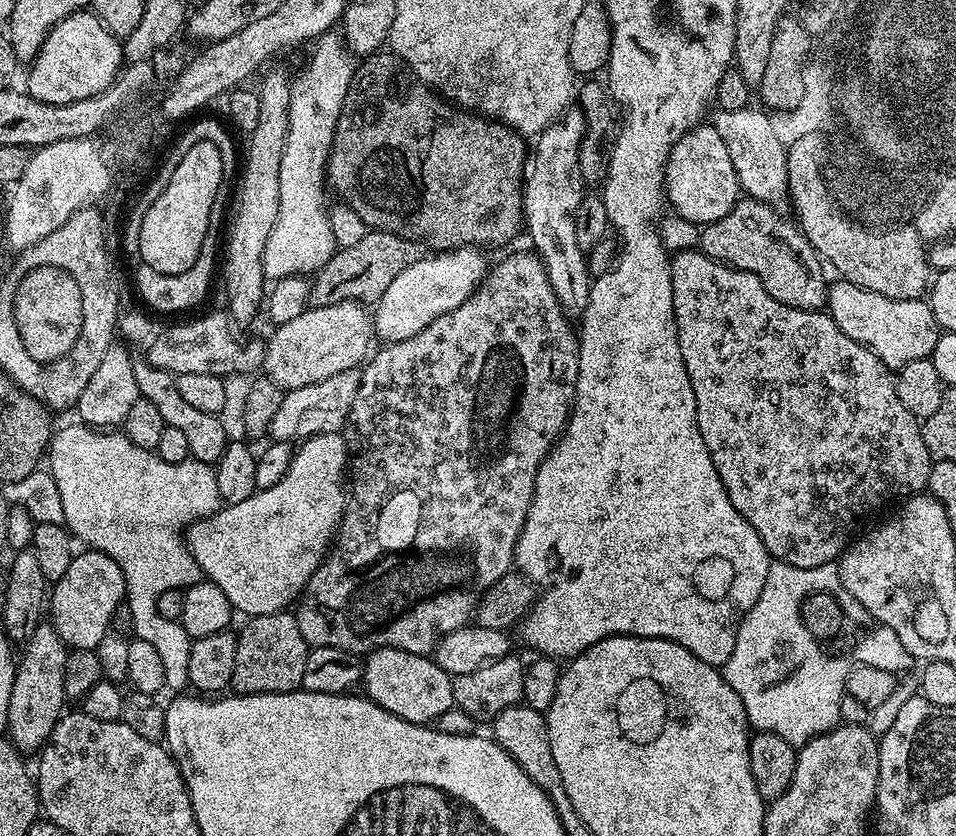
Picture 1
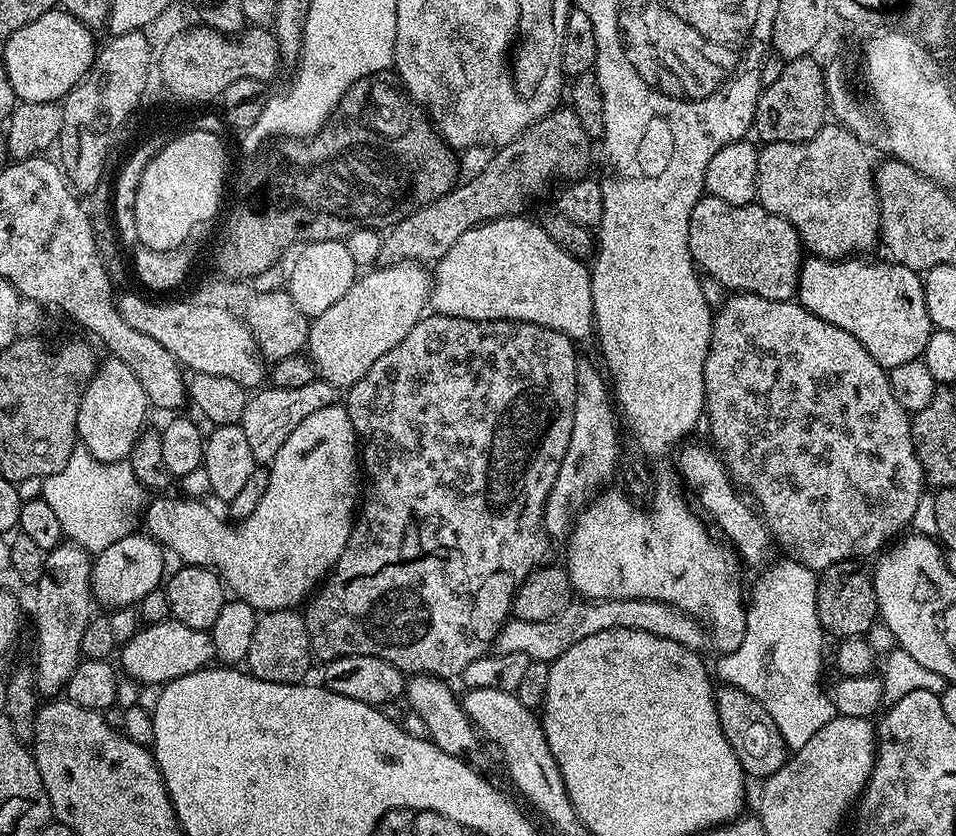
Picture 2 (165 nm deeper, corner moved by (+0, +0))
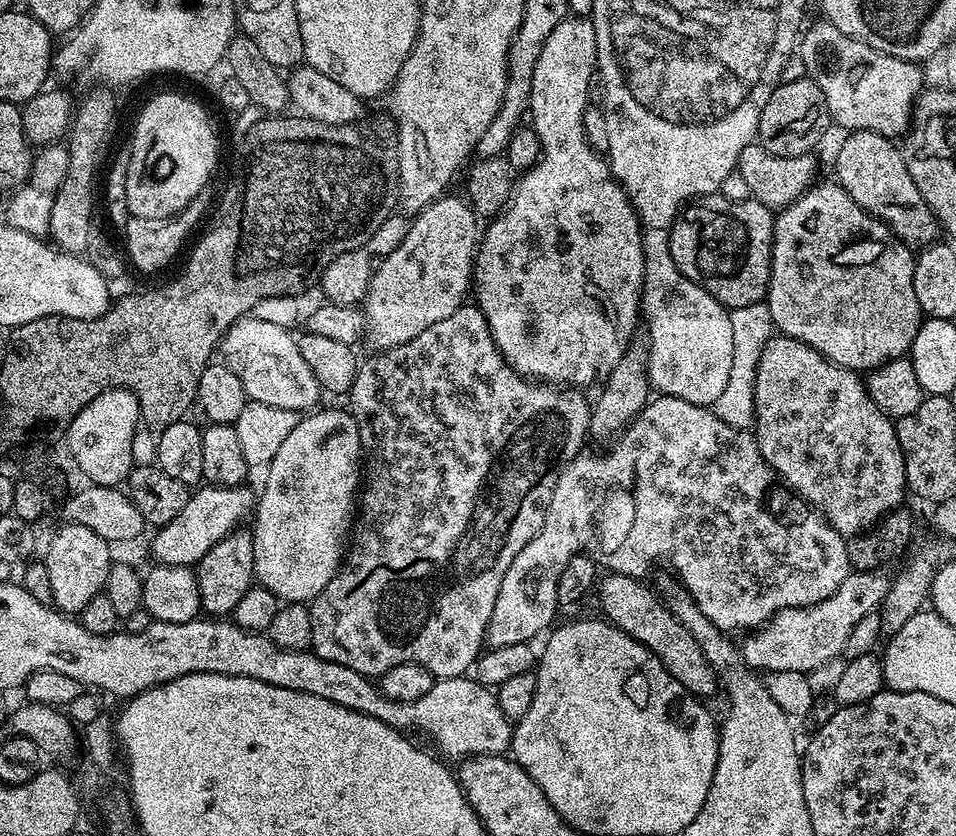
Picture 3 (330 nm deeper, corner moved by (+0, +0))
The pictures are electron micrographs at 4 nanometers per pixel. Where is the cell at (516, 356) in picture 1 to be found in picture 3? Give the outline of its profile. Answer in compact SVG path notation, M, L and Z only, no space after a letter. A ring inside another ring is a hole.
M472 302L461 304L458 310L454 310L454 314L450 314L450 318L442 318L442 322L426 326L426 330L410 338L410 342L372 355L376 356L357 367L350 389L350 411L358 426L362 449L362 495L358 500L360 521L358 516L350 536L350 547L343 557L339 572L310 601L311 651L323 660L338 662L338 666L350 666L350 670L369 678L378 678L399 664L417 664L427 668L436 680L462 676L485 651L490 614L494 614L494 602L498 598L506 570L509 570L515 555L538 534L559 475L585 447L583 444L592 417L590 400L580 393L583 391L561 390L547 382L533 382L515 372L504 361L504 355L494 342L486 318Z

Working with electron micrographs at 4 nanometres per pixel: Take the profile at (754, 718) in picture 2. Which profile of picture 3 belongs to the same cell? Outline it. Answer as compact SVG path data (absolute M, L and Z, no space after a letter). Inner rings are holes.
M608 574L605 577L598 584L603 610L601 613L605 619L645 645L658 658L658 662L662 662L664 671L678 678L678 682L682 682L682 686L686 686L686 690L693 696L705 698L704 696L712 696L718 692L716 672L710 662L706 662L706 654L702 654L690 630L686 630L686 626L682 626L682 622L678 622L678 618L670 614L659 595L649 585L648 589L643 579L635 576Z

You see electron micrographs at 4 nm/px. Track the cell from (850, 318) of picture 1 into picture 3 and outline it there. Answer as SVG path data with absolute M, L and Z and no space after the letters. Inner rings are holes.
M838 182L832 184L813 183L808 191L792 204L787 204L785 208L779 209L775 213L772 226L772 273L768 279L768 295L766 303L769 306L770 318L772 319L775 331L781 336L789 336L798 342L806 342L818 354L825 356L832 364L837 364L843 368L851 368L853 372L863 373L882 366L891 360L899 360L911 349L916 332L922 323L922 313L918 306L918 298L914 298L914 252L903 240L899 240L892 233L891 228L879 220L876 216L860 208L854 198Z

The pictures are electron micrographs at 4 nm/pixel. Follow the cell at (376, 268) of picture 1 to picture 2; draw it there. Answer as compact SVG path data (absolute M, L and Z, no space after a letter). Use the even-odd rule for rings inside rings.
M557 106L550 114L536 121L514 142L510 142L504 148L497 148L491 153L488 165L477 176L472 176L468 181L457 183L456 187L448 191L442 198L430 202L424 208L417 208L412 215L405 220L400 220L387 229L384 245L380 248L381 265L403 264L405 262L439 262L448 253L450 246L466 234L466 230L476 228L479 224L485 224L491 220L497 220L503 216L518 216L525 211L524 207L535 198L539 192L548 188L548 183L555 176L561 176L561 181L571 182L583 180L589 175L588 167L592 164L593 137L589 136L578 114L571 106Z

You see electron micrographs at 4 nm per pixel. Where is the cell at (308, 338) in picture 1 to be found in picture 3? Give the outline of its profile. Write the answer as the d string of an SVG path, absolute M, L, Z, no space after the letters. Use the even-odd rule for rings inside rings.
M445 194L433 200L427 208L423 208L409 223L402 246L398 246L398 250L394 250L389 256L383 257L373 271L367 297L362 304L366 321L366 340L376 347L373 349L387 350L410 342L410 338L422 334L426 326L434 326L434 322L450 318L450 314L454 314L454 310L458 310L461 304L465 303L467 296L464 295L467 292L469 295L470 285L474 280L474 257L478 251L478 216L463 199L461 200L451 194Z

